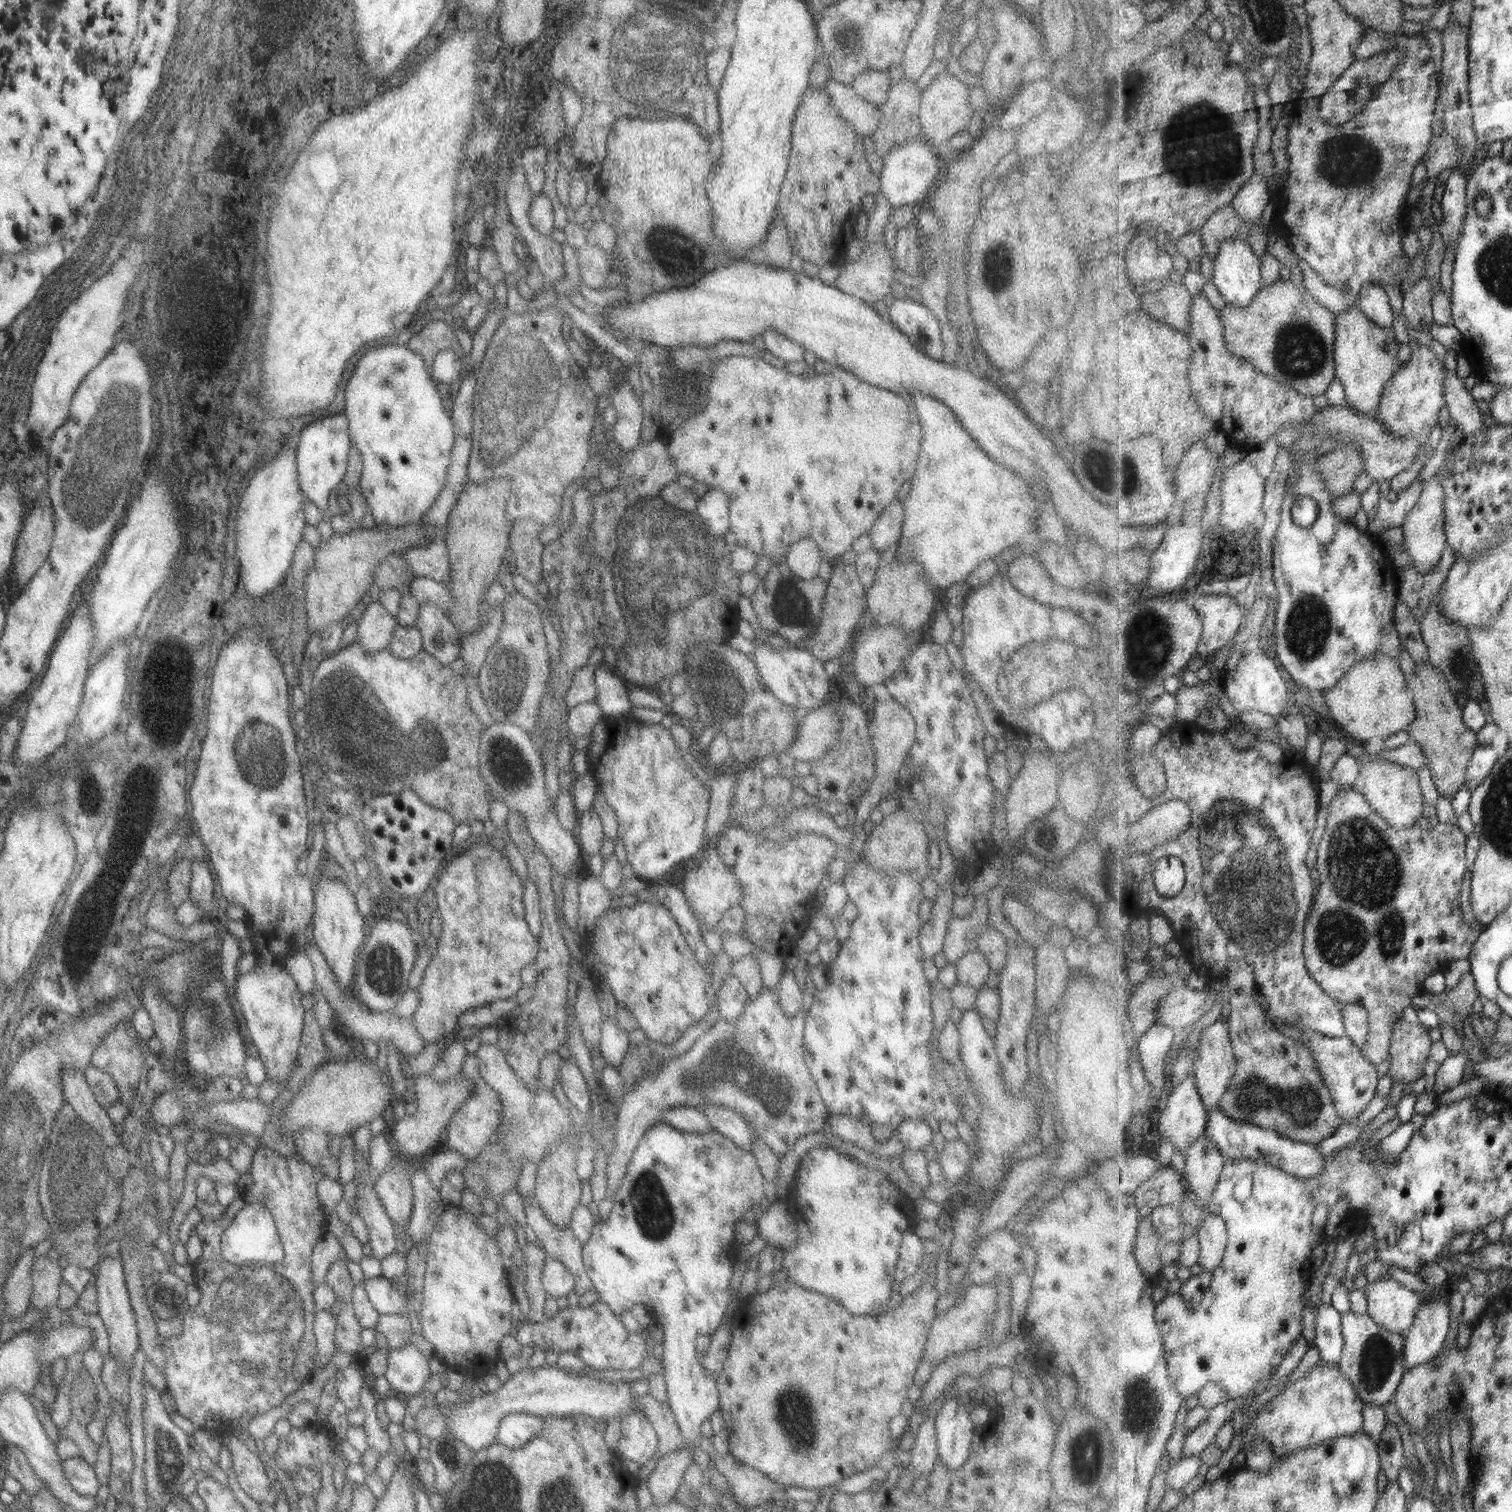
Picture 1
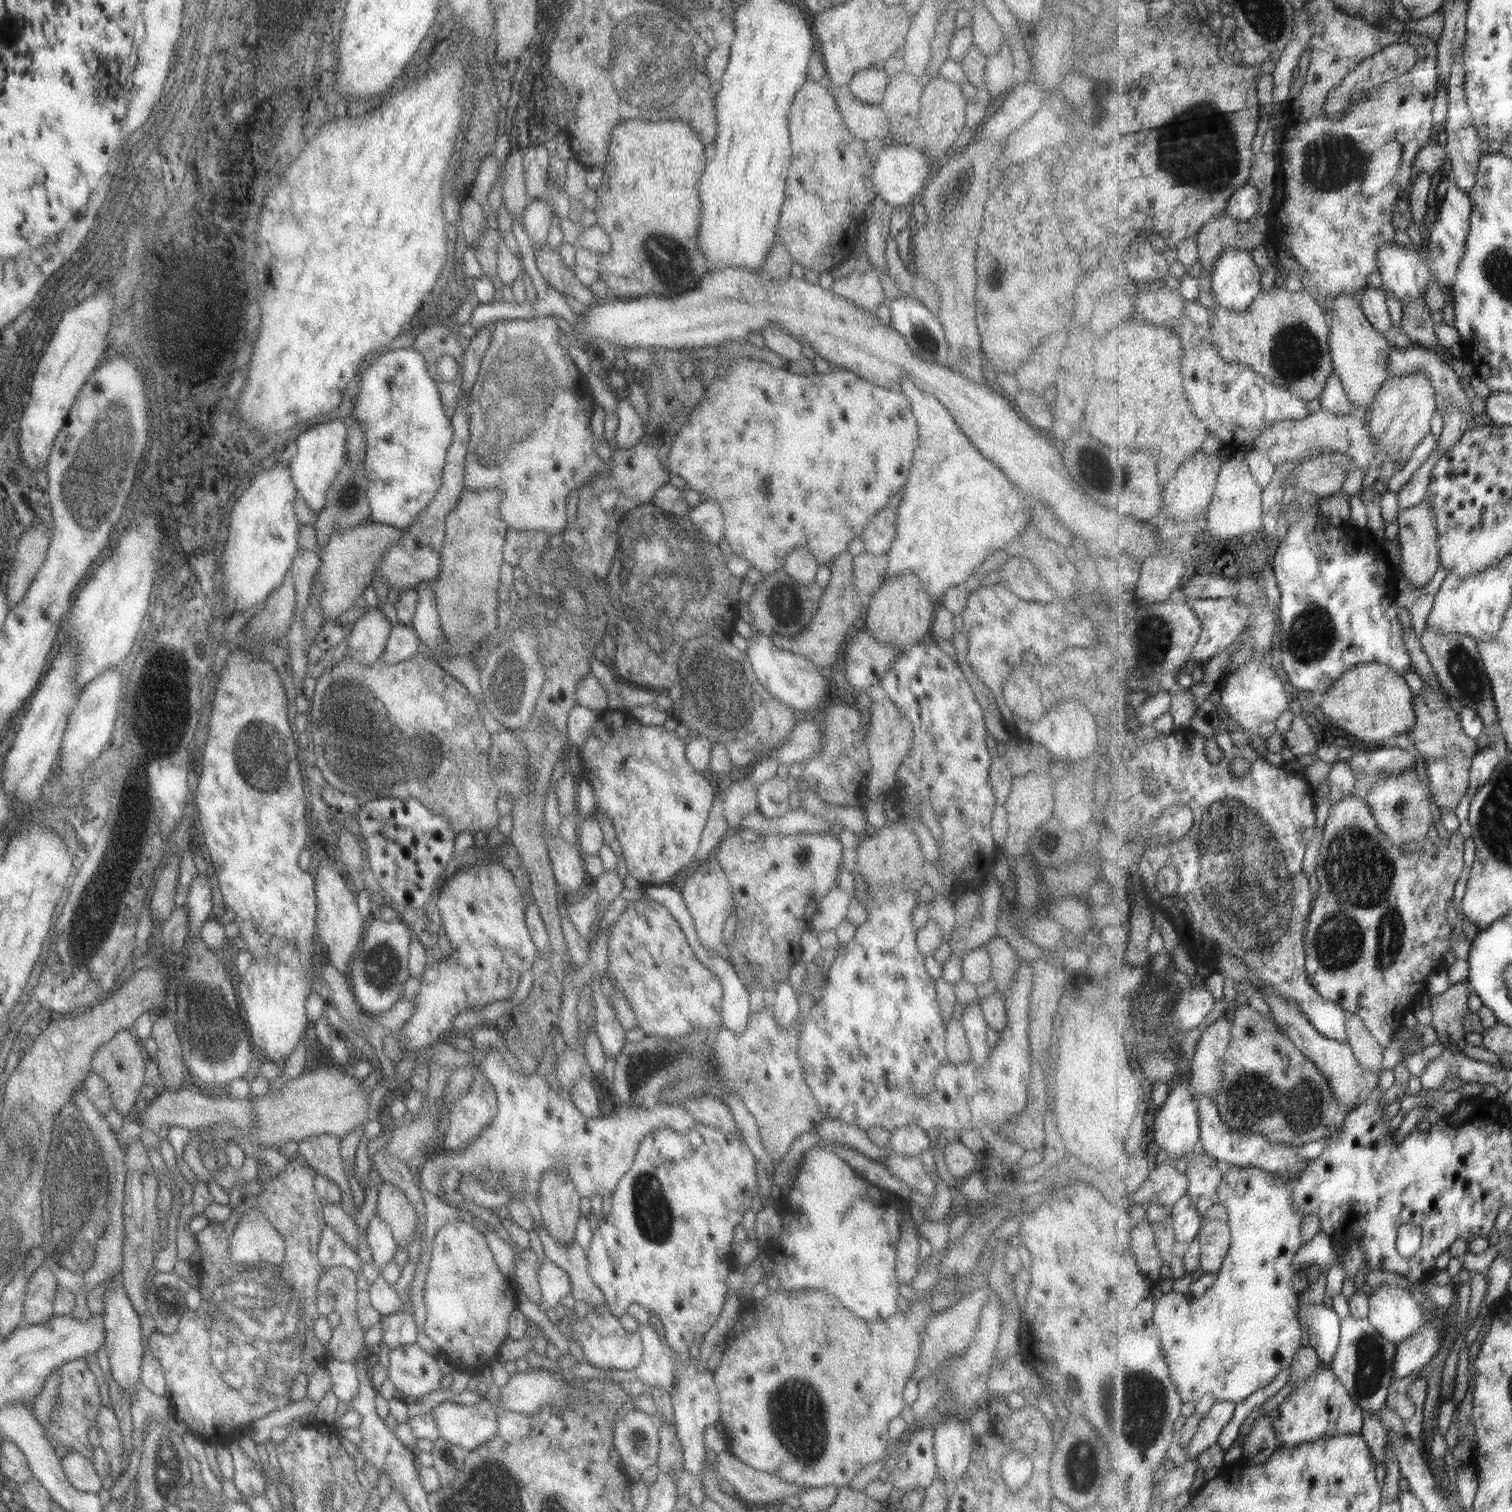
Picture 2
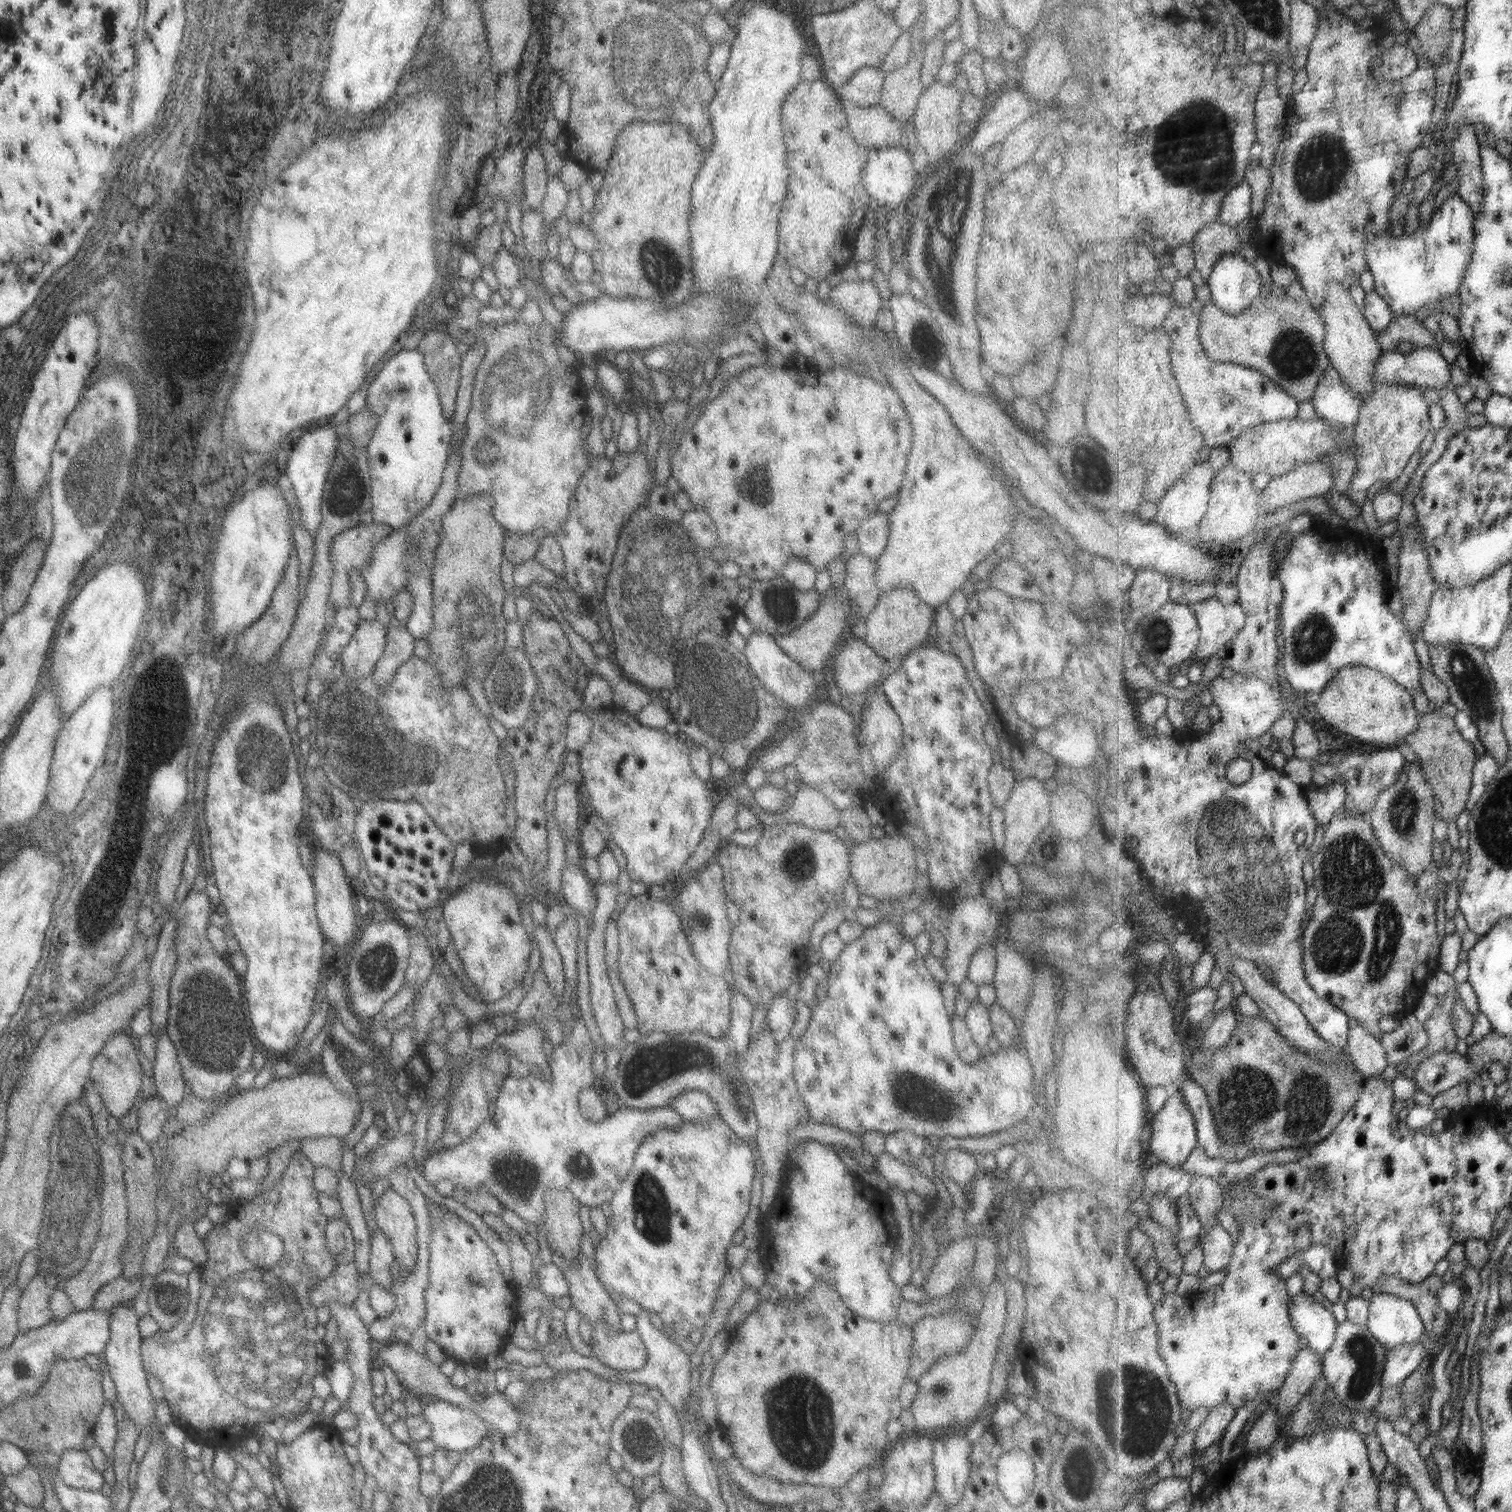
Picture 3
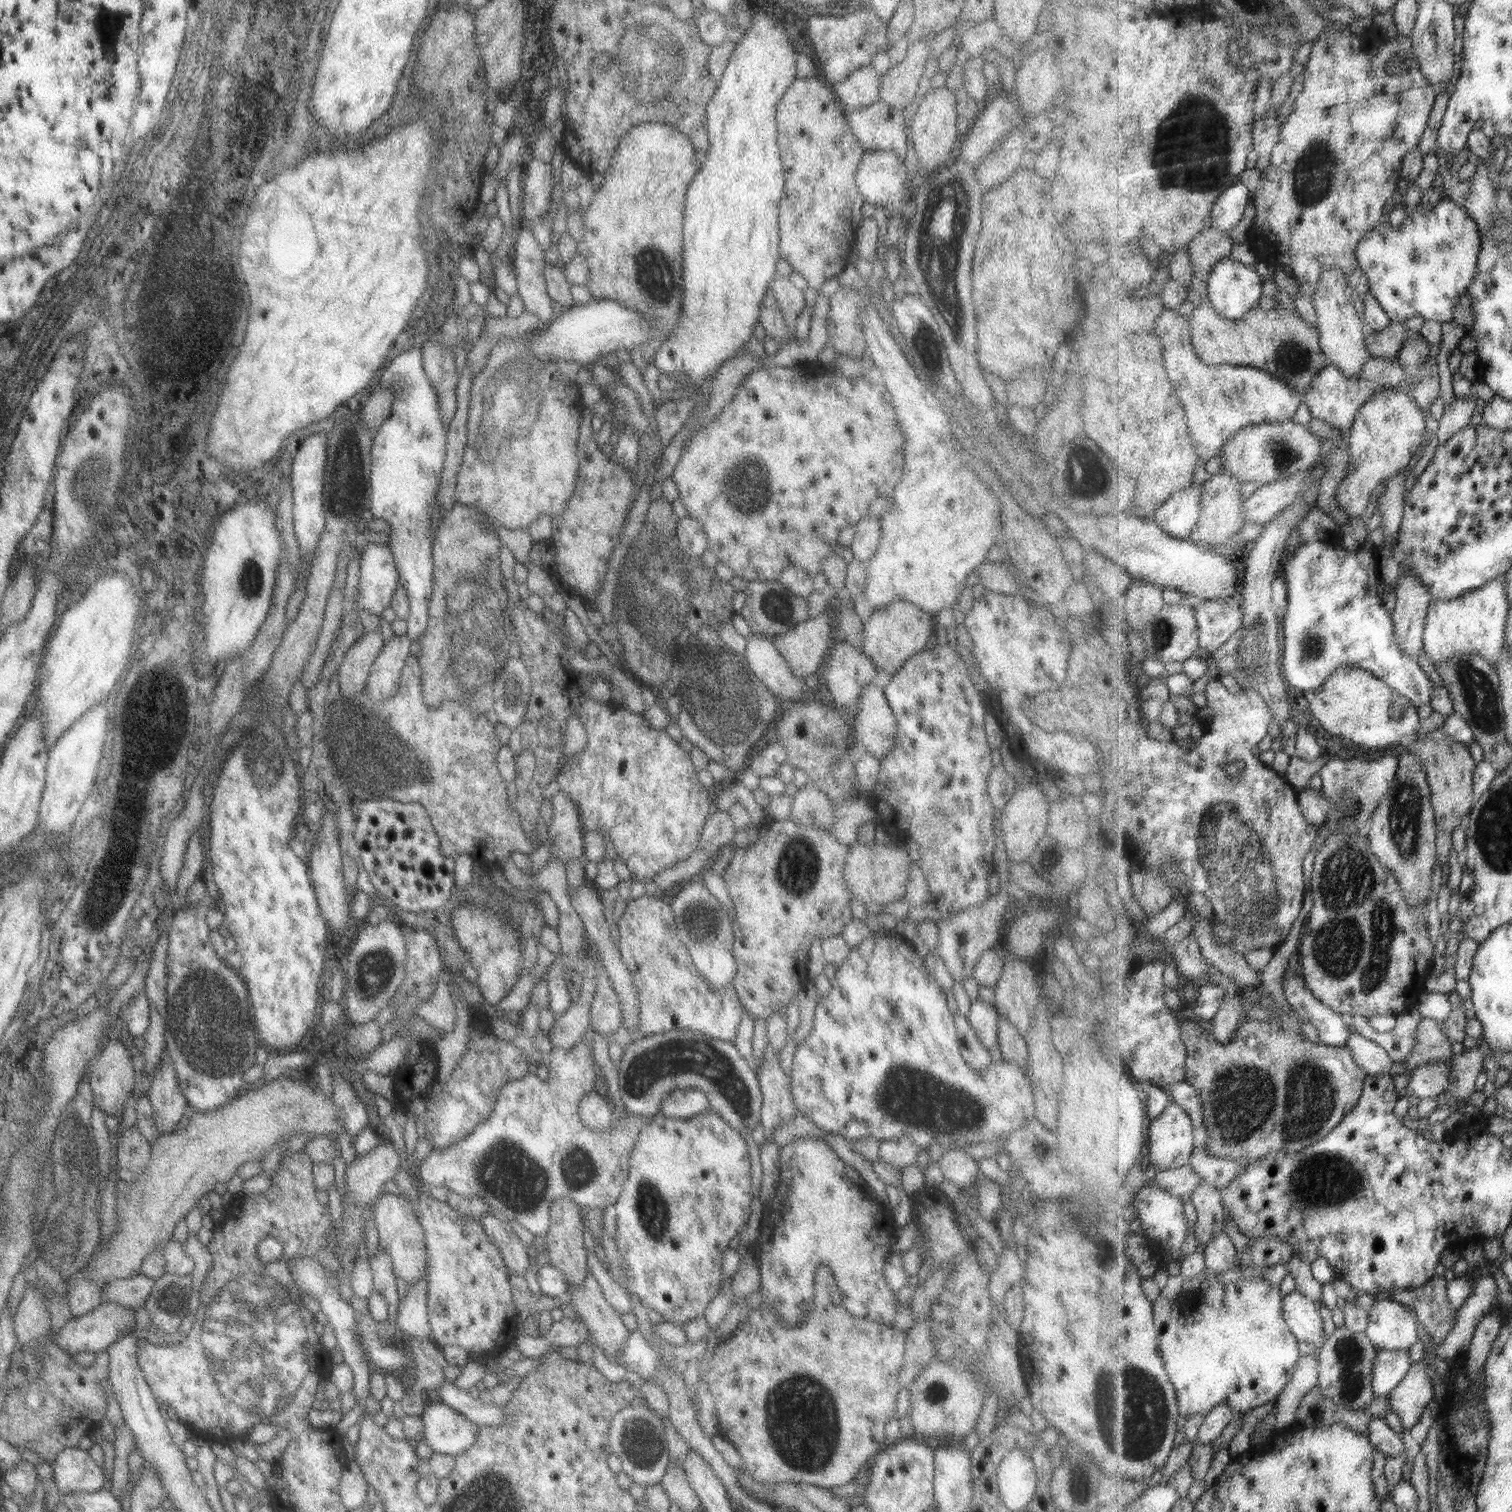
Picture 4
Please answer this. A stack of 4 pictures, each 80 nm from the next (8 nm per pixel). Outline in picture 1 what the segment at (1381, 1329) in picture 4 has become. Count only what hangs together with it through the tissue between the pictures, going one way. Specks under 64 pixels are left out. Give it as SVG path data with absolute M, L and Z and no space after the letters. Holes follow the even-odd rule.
M1389 1276L1365 1289L1368 1314L1373 1321L1393 1334L1404 1334L1415 1325L1424 1297Z

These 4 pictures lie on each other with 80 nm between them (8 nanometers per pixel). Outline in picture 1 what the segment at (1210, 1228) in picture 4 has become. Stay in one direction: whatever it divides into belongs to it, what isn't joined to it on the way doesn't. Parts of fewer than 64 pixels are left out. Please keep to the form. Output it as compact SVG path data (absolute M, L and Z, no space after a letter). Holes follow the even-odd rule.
M1206 1134L1186 1149L1184 1155L1186 1163L1183 1174L1187 1188L1205 1205L1219 1184L1227 1158Z

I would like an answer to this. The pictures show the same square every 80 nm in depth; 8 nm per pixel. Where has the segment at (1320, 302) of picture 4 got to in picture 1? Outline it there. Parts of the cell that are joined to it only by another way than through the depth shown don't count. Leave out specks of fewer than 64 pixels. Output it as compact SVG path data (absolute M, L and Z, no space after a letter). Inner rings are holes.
M1357 303L1337 314L1337 318L1338 331L1334 352L1336 376L1343 383L1347 404L1363 416L1375 418L1381 408L1386 384L1402 369L1399 363L1401 342L1397 335L1393 336L1393 332L1389 332L1389 328L1381 328L1372 322Z

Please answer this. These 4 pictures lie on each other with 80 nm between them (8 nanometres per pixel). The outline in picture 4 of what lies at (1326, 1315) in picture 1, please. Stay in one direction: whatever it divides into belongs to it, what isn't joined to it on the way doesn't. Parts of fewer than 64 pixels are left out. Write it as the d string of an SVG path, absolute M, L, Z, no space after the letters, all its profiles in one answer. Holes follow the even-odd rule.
M1296 1290L1284 1298L1283 1317L1299 1341L1316 1344L1319 1348L1325 1344L1328 1338L1323 1332L1322 1308L1321 1302L1315 1302Z

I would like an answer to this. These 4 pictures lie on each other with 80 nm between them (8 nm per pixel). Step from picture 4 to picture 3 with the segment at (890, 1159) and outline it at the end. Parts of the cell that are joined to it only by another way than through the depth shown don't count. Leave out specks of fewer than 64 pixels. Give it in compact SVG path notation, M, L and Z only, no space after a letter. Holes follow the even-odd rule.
M903 1128L884 1136L882 1152L899 1162L912 1162L922 1156L922 1152L928 1148L927 1141Z

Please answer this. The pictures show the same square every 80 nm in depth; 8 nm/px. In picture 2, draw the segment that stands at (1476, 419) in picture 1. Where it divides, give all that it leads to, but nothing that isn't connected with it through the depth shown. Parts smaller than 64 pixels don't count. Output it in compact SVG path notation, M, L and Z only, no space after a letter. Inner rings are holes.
M1398 345L1393 347L1391 354L1389 354L1389 372L1391 377L1405 376L1407 374L1413 374L1414 372L1426 371L1430 378L1433 388L1436 393L1439 394L1445 401L1449 403L1455 403L1459 405L1465 412L1468 413L1468 428L1472 427L1473 416L1471 413L1471 401L1472 397L1468 397L1469 390L1467 387L1463 387L1461 384L1461 376L1457 374L1457 371L1453 370L1451 366L1446 362L1443 356L1427 348L1407 348L1403 349Z

